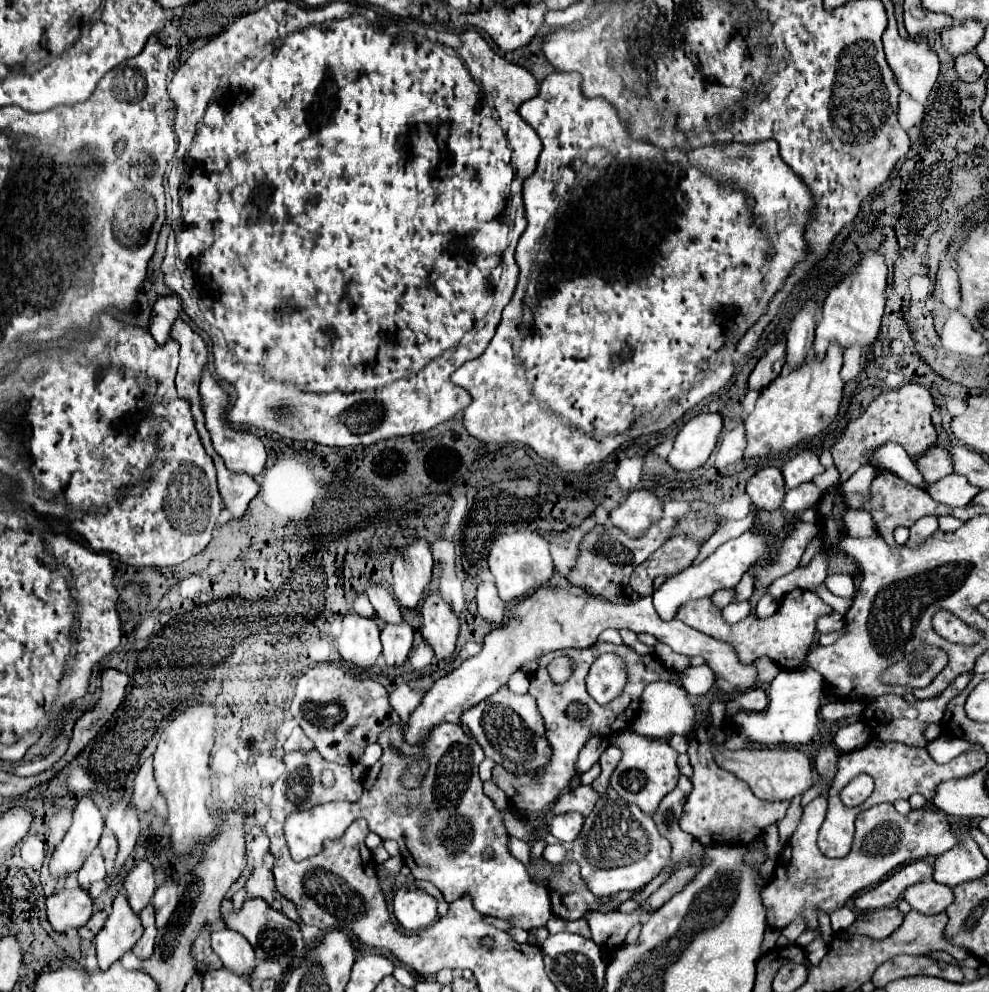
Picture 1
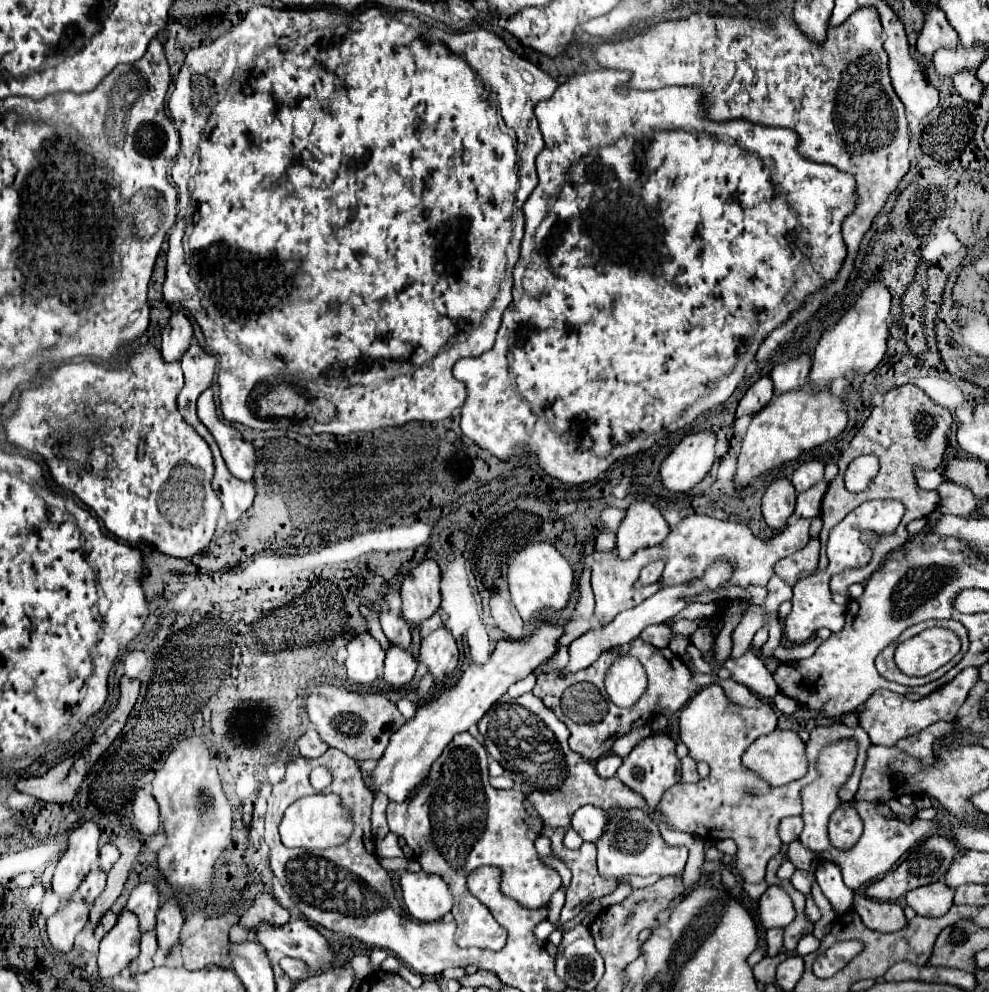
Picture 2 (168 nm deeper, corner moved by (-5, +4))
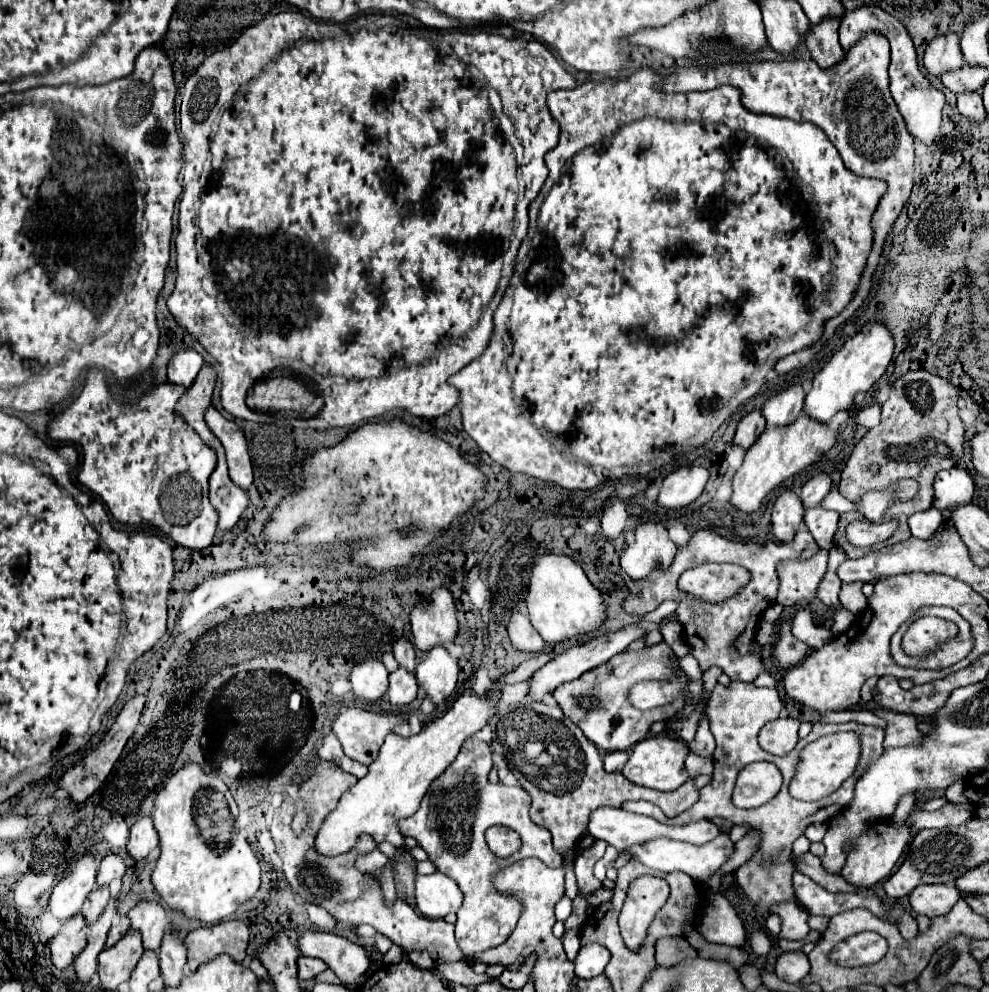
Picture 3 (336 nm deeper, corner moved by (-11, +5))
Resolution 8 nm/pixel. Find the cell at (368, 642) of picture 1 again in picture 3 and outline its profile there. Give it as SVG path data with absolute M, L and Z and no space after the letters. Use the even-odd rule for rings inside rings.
M365 660L361 664L357 664L351 672L351 686L353 686L353 694L359 700L365 700L369 704L377 702L379 698L385 696L387 692L387 670L383 666L381 660Z

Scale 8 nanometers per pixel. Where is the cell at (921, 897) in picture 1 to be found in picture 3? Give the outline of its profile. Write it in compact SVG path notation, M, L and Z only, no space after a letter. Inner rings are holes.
M919 884L911 896L911 908L917 914L925 914L929 918L947 914L953 904L961 898L961 892L955 886L943 886L943 884Z

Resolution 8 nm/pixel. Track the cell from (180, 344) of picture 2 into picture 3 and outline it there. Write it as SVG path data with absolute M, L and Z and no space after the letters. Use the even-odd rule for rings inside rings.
M181 350L169 362L167 380L171 384L181 384L183 388L189 388L193 384L193 380L197 378L201 366L203 366L203 358L197 352Z

